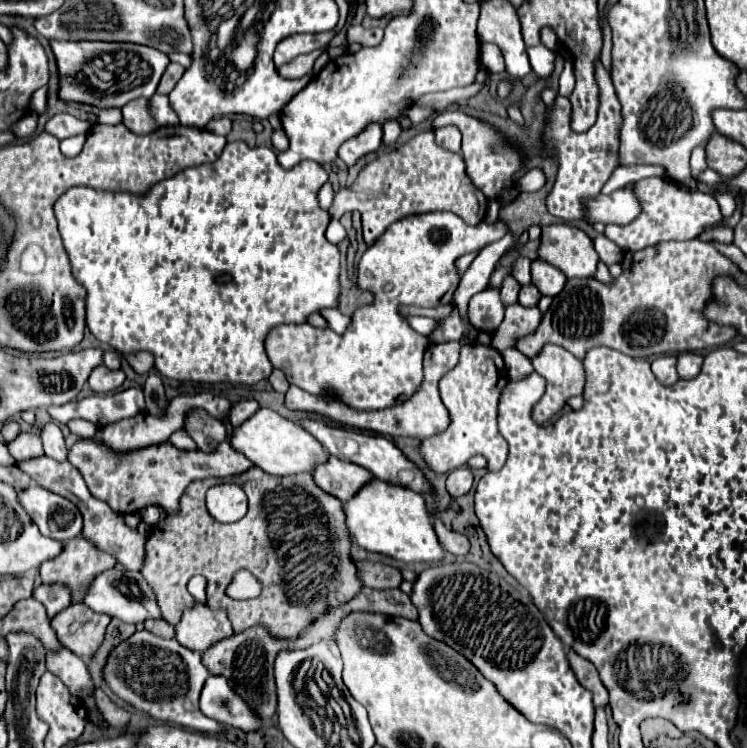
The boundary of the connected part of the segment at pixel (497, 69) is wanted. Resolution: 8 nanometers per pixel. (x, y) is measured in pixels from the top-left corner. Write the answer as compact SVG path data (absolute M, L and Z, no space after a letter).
M483 43L483 47L481 47L481 63L491 73L503 73L505 71L501 49L497 45L493 45L493 43Z

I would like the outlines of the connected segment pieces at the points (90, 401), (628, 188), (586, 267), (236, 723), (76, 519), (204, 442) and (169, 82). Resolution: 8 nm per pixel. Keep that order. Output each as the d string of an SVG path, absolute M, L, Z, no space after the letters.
M131 387L111 395L91 395L81 401L69 401L67 405L61 407L49 407L47 413L59 423L67 423L77 417L77 419L91 421L97 427L105 427L121 419L135 417L143 409L145 409L143 389Z
M625 185L611 195L597 195L595 199L585 199L583 205L585 221L591 225L597 221L627 225L641 213L641 205L633 193L633 185Z
M555 223L541 231L539 257L565 273L565 277L593 277L599 255L593 241L577 227Z
M209 675L207 683L203 685L199 707L205 715L211 719L229 725L229 727L239 727L243 731L257 731L263 727L263 721L235 695L235 691L229 687L227 679L221 675Z
M31 483L23 491L17 491L17 495L19 503L45 537L65 543L81 533L81 513L69 499L51 493L35 483Z
M203 409L187 411L185 431L201 451L213 451L221 441L227 439L225 425L213 415L207 415L207 411Z
M169 63L167 71L163 73L163 79L159 81L159 87L157 87L157 93L163 93L163 95L169 95L171 89L175 87L175 83L181 79L181 75L185 73L185 69L177 63Z

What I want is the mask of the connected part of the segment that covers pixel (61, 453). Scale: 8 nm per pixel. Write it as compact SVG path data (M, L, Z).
M47 423L41 429L41 441L43 441L43 451L47 457L53 457L57 461L65 461L67 459L67 447L65 447L65 439L61 429L57 427L57 423Z

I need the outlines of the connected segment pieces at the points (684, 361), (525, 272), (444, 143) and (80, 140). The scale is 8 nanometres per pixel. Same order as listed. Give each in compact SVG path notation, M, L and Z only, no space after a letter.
M681 353L679 363L677 363L679 377L683 377L683 379L695 377L701 371L701 363L703 363L701 355L697 355L697 353Z
M517 257L515 263L513 263L513 269L511 269L511 275L521 283L521 285L527 285L531 283L531 273L529 273L529 265L531 261L527 257Z
M445 125L445 127L435 129L435 139L441 147L461 153L461 131L455 125Z
M77 135L77 137L69 137L69 139L61 141L61 151L63 151L65 155L77 155L77 153L81 151L83 143L85 143L85 135Z

